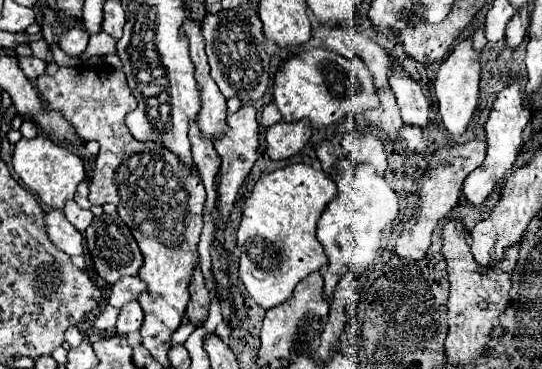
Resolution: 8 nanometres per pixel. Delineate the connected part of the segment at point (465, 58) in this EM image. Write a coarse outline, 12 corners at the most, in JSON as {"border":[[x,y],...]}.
{"border":[[458,42],[434,80],[452,136],[466,132],[478,102],[480,52]]}

